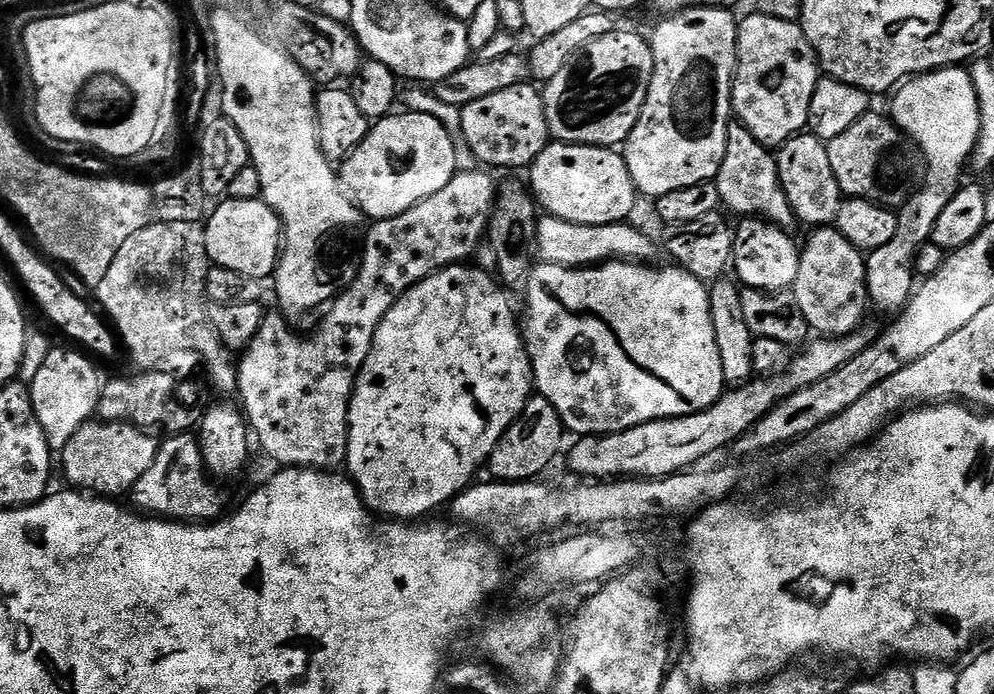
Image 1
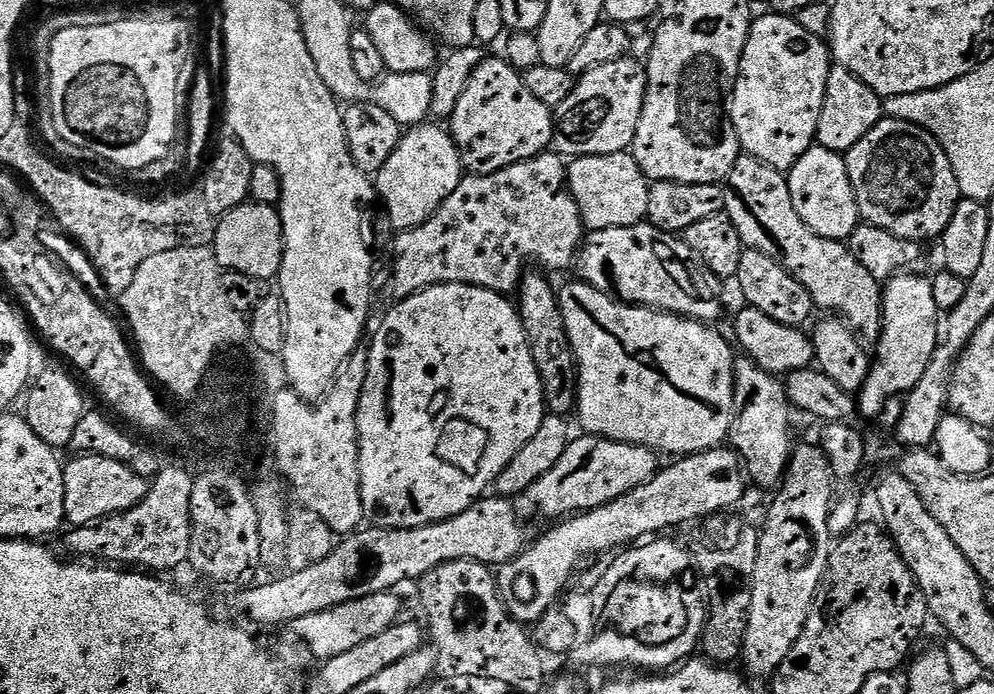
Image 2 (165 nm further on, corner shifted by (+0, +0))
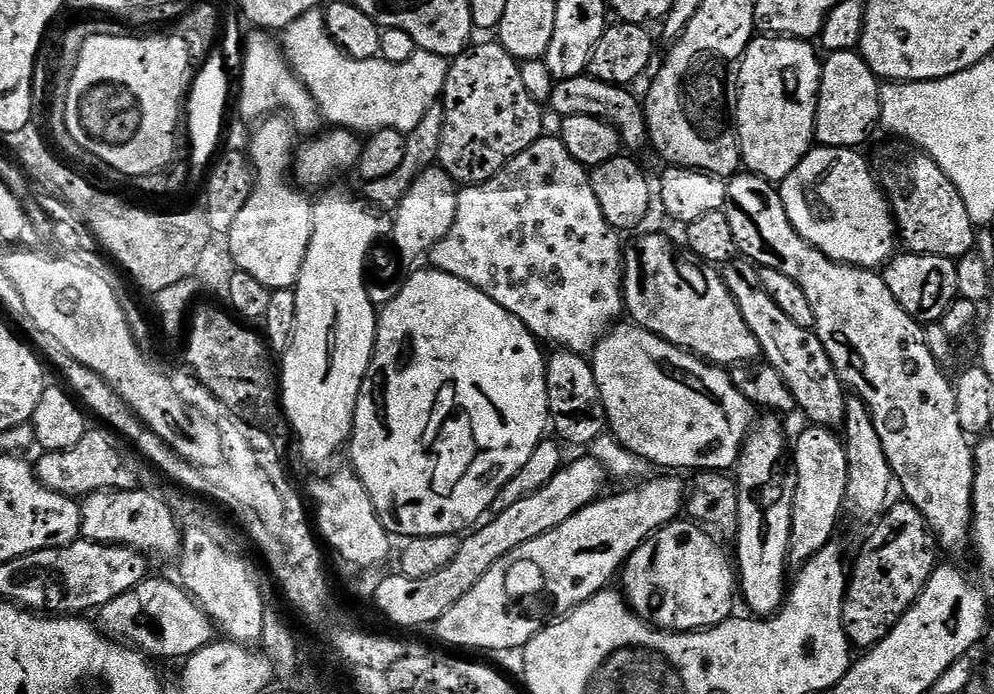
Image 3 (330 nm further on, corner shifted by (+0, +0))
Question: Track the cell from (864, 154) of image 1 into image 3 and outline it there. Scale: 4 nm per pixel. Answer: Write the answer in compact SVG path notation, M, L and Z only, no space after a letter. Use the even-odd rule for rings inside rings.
M915 146L896 148L884 161L878 164L878 179L888 197L888 204L892 207L892 216L896 219L898 240L907 251L917 252L920 256L945 256L951 260L959 260L967 252L977 247L977 225L973 224L970 214L966 214L966 202L962 202L962 194L946 178L942 166L934 162L924 152Z

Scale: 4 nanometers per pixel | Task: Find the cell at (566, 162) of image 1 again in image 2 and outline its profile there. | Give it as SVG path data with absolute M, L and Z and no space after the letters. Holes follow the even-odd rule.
M631 151L605 156L578 156L567 165L566 183L585 229L597 232L641 223L648 214L650 181Z

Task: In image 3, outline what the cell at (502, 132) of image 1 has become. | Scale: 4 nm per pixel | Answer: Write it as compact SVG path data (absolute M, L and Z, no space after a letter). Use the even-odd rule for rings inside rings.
M499 42L492 44L473 43L468 51L449 63L448 77L444 83L444 121L442 142L436 155L439 167L457 185L481 184L498 174L511 160L518 158L522 150L530 150L534 142L545 135L542 105L526 91L522 83L520 64Z

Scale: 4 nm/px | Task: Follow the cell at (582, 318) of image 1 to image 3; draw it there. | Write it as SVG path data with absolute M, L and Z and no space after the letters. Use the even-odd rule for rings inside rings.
M620 322L615 325L596 345L590 356L590 363L594 370L594 378L598 378L598 390L602 390L602 402L606 406L608 415L608 428L617 442L624 448L628 448L641 461L649 460L652 464L664 468L660 470L676 470L672 468L692 468L691 470L732 470L736 467L736 461L740 458L740 450L744 446L744 441L748 439L749 432L752 431L754 423L754 406L748 399L732 385L732 377L723 367L709 364L700 357L666 342L655 332L650 332L646 328L641 328L635 323Z

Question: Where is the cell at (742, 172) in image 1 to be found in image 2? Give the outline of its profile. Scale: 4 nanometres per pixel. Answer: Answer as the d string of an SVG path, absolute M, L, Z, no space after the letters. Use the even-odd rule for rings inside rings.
M737 156L724 188L724 211L730 222L734 222L734 230L738 230L738 238L745 248L753 248L766 254L766 258L774 258L774 262L798 278L798 282L806 286L817 309L825 308L828 311L825 313L835 314L857 337L879 337L881 281L874 279L870 270L850 254L847 243L814 234L814 230L798 218L785 173L766 166L766 162L753 156Z

